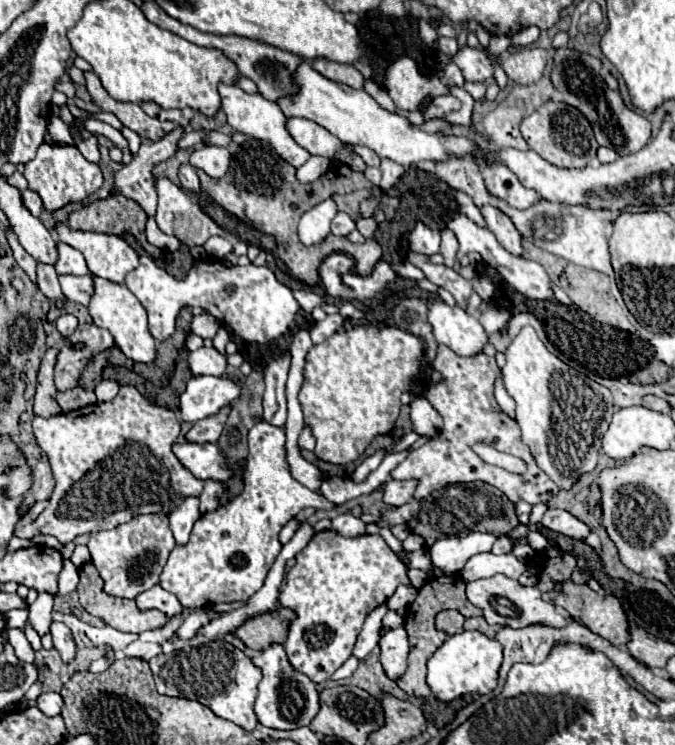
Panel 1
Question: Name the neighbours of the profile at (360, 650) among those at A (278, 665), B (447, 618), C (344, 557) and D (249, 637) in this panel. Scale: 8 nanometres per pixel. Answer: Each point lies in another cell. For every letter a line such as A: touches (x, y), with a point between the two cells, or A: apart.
A: apart
B: apart
C: touches (363, 624)
D: apart

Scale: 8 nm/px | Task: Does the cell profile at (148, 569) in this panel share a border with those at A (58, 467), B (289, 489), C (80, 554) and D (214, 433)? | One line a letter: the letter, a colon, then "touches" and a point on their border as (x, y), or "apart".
A: touches (128, 521)
B: touches (165, 564)
C: touches (88, 550)
D: apart

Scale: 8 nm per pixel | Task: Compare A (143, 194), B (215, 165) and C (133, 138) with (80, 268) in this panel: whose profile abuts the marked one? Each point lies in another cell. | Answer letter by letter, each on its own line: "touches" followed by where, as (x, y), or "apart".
A: apart
B: apart
C: apart

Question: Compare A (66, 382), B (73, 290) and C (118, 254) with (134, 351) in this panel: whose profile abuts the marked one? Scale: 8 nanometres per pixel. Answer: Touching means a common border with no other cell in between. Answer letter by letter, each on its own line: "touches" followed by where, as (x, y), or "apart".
A: touches (107, 331)
B: touches (92, 290)
C: touches (106, 279)

